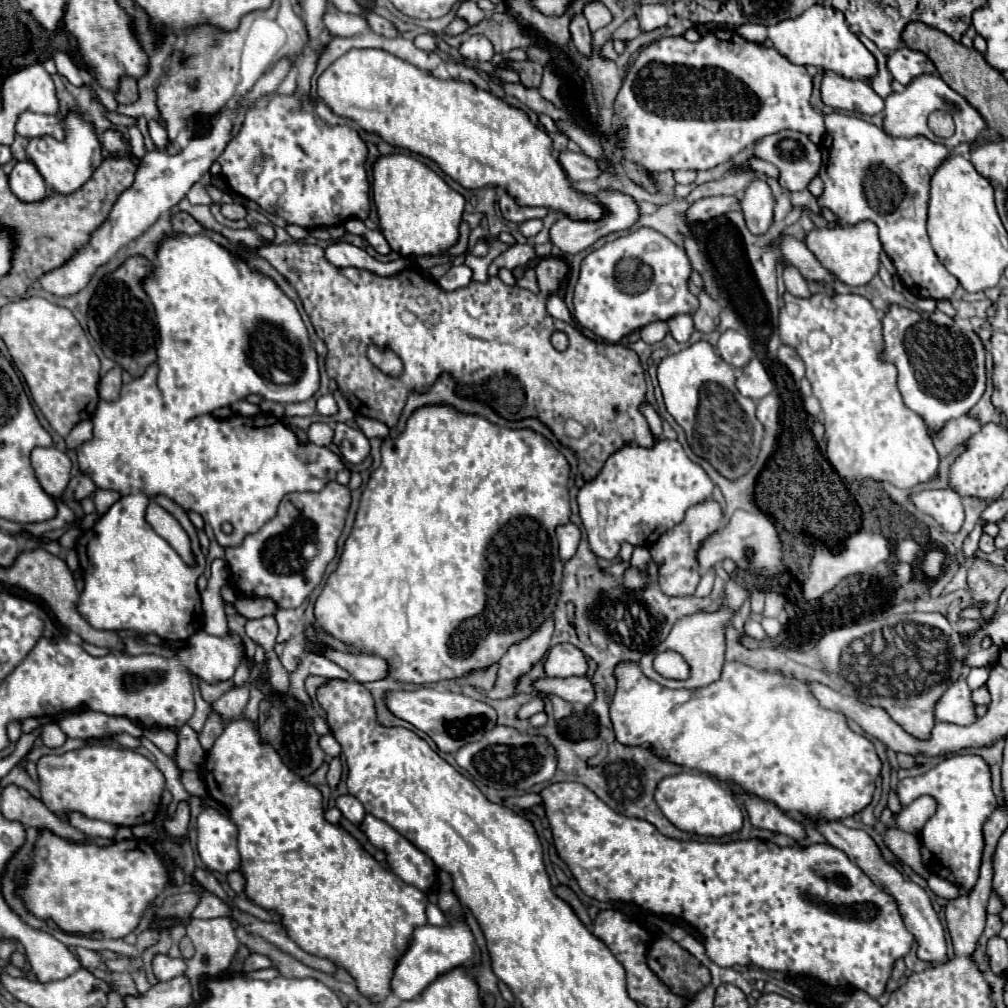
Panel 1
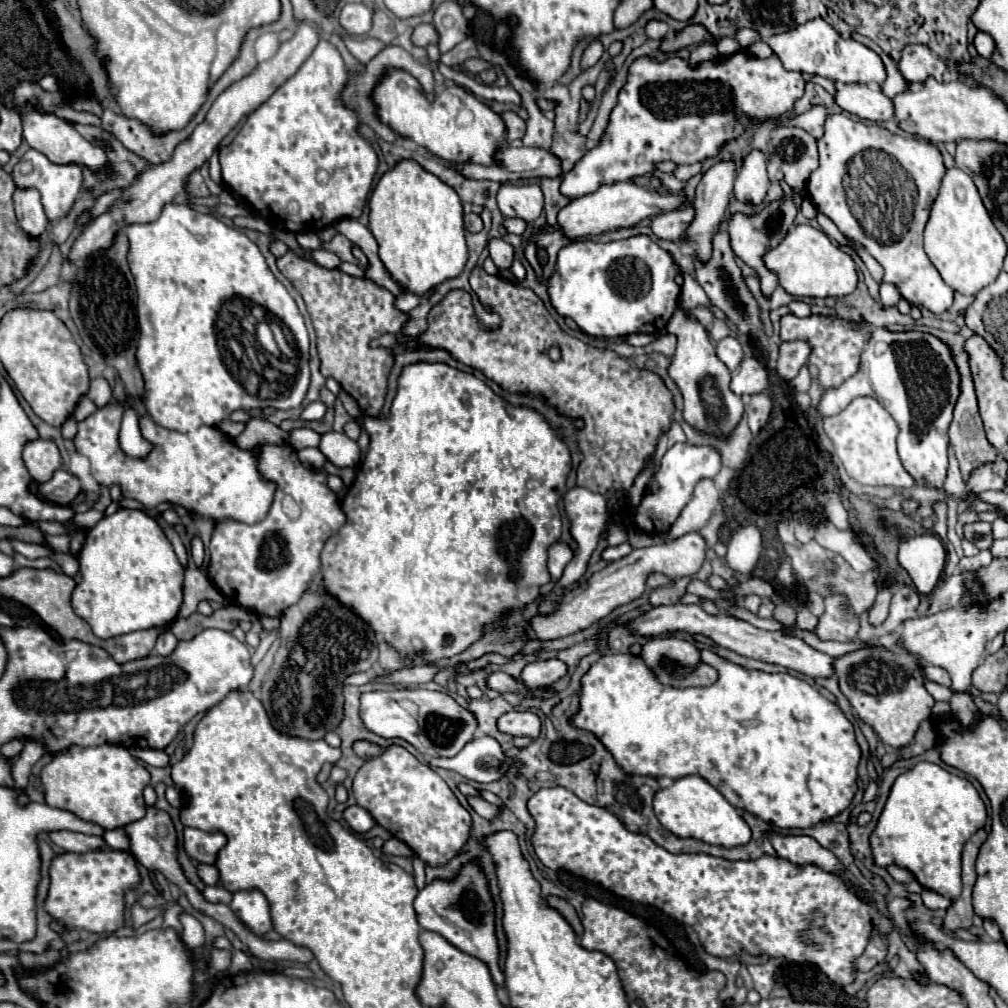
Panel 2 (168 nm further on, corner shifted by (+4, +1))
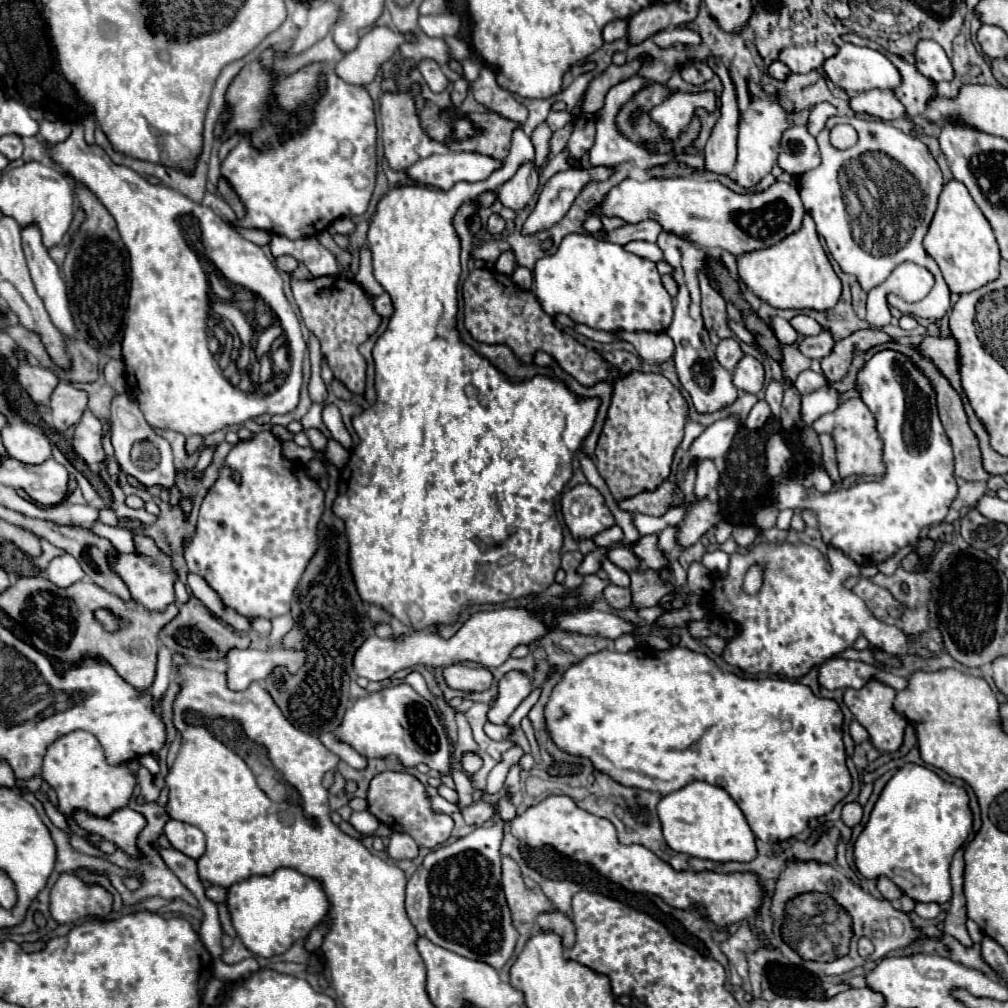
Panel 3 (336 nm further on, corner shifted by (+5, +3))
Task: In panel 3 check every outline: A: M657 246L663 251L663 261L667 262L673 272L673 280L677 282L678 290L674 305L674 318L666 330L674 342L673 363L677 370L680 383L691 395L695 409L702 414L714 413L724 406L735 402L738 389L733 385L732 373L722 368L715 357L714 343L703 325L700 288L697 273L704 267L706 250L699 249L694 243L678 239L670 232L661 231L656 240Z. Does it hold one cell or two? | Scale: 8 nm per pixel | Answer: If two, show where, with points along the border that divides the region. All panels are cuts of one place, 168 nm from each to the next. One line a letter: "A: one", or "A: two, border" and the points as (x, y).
A: one

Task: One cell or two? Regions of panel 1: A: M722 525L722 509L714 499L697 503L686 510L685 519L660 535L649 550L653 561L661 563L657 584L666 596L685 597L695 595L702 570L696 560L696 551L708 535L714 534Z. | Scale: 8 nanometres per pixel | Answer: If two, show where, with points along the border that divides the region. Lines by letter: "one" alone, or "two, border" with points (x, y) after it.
A: one

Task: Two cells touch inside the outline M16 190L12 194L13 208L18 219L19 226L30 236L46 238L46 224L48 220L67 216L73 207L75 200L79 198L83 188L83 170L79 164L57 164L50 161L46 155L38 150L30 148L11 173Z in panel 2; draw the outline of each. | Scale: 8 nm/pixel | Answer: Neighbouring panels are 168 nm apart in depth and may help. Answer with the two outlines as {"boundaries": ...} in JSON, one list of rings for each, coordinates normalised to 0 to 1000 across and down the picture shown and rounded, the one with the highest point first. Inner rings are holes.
{"boundaries":[[[[30,147],[19,161],[14,165],[11,176],[16,186],[34,187],[41,192],[41,199],[44,209],[49,218],[66,214],[66,211],[72,205],[74,198],[78,196],[80,188],[82,187],[82,169],[78,163],[65,162],[57,163],[50,160],[46,154],[38,149]]],[[[17,186],[12,192],[13,206],[19,224],[30,234],[46,236],[48,215],[44,209],[41,192],[34,187]]]]}

